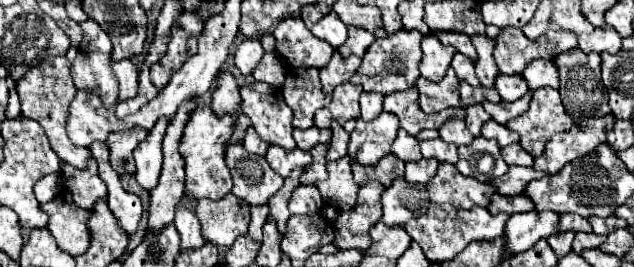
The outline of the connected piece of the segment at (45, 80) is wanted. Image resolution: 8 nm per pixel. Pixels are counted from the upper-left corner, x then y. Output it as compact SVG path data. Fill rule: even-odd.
M63 56L45 58L41 64L31 68L17 82L17 92L21 98L21 114L37 120L43 126L43 130L51 142L51 148L61 158L61 162L79 166L83 170L83 168L87 168L87 162L91 160L91 150L75 146L67 136L67 110L69 110L71 98L75 98L75 90L77 88L71 82L71 74L69 74L69 62Z

